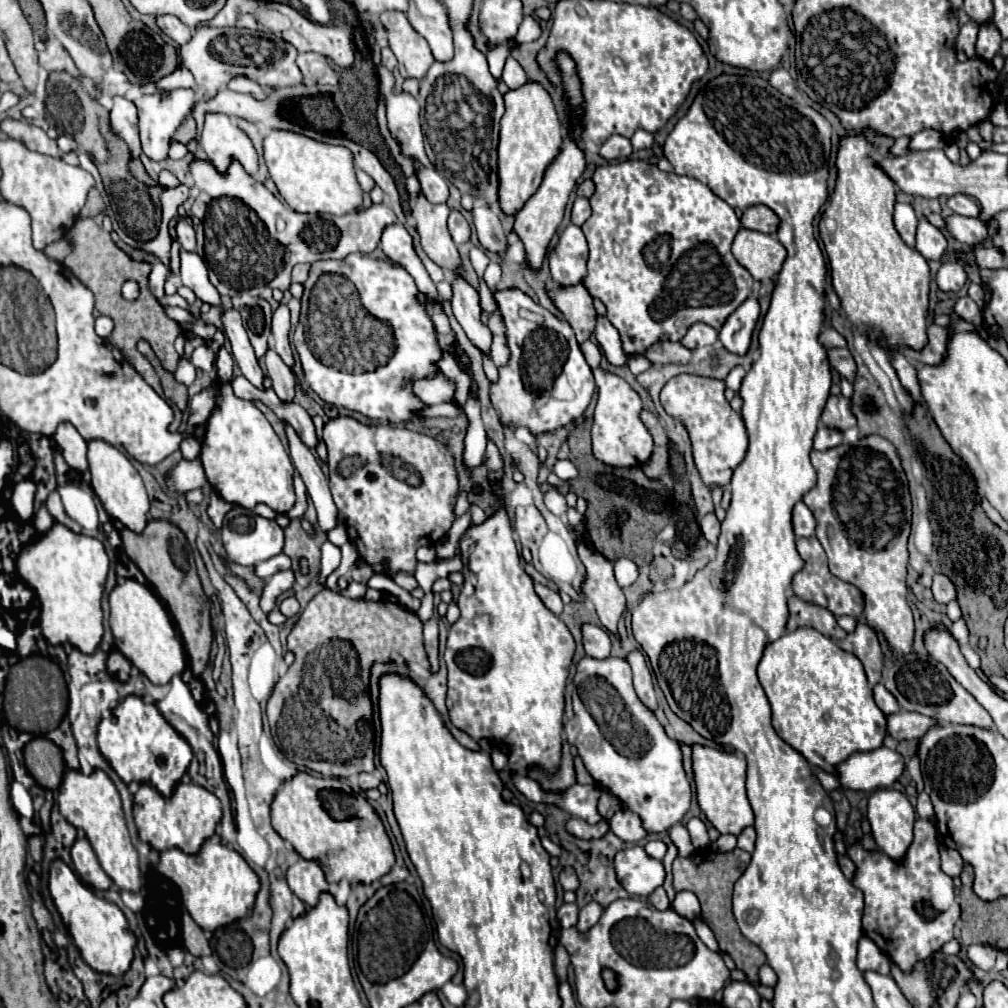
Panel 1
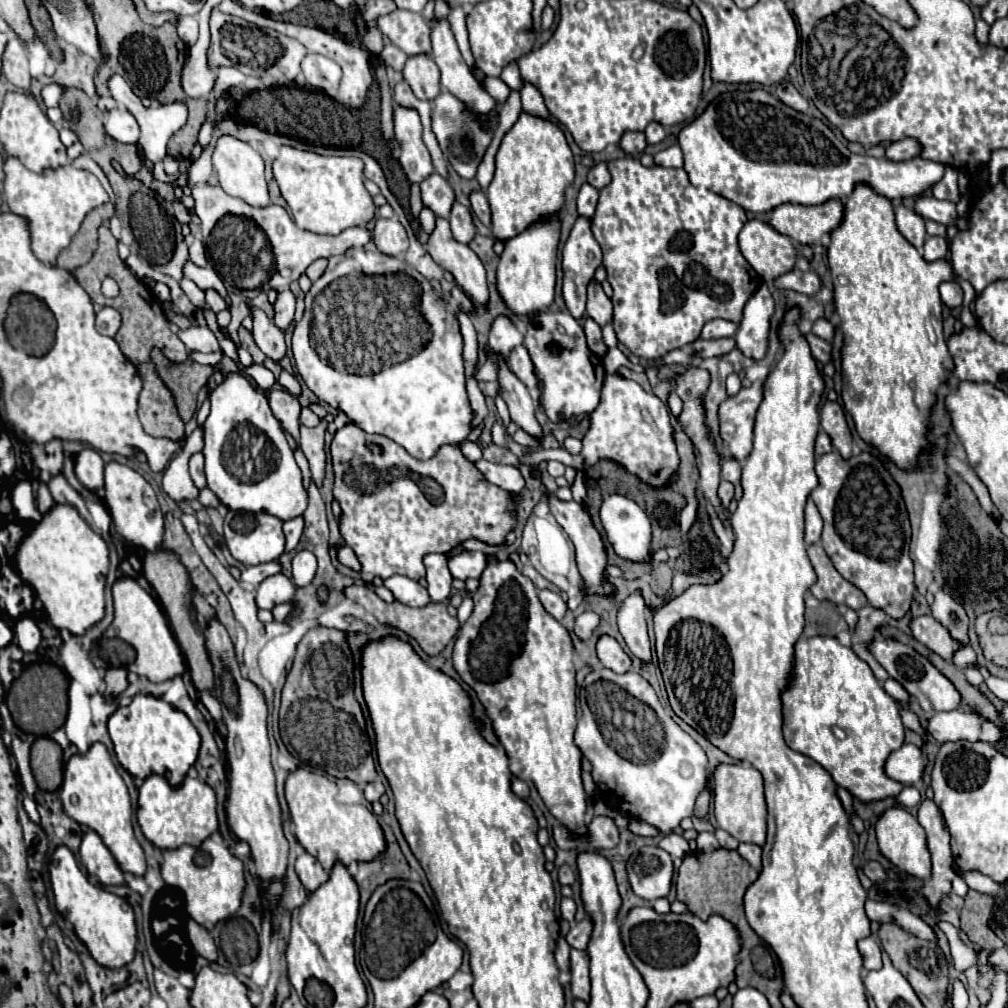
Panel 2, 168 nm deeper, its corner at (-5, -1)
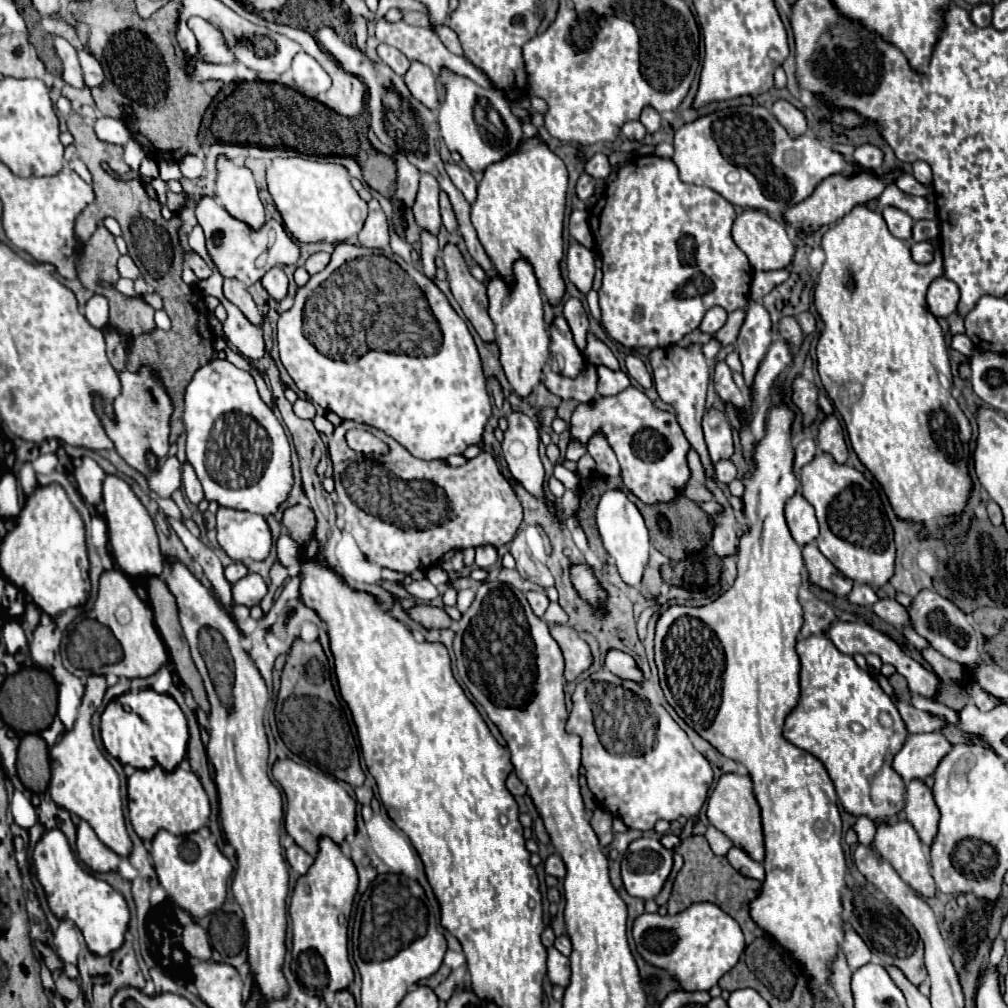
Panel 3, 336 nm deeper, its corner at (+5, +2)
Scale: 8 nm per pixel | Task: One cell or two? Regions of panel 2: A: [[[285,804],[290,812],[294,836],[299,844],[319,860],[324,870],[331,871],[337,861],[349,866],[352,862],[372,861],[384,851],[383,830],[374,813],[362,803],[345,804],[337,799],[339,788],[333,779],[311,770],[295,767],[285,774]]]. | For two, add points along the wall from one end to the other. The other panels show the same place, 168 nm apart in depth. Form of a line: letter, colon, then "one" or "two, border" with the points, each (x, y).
A: one

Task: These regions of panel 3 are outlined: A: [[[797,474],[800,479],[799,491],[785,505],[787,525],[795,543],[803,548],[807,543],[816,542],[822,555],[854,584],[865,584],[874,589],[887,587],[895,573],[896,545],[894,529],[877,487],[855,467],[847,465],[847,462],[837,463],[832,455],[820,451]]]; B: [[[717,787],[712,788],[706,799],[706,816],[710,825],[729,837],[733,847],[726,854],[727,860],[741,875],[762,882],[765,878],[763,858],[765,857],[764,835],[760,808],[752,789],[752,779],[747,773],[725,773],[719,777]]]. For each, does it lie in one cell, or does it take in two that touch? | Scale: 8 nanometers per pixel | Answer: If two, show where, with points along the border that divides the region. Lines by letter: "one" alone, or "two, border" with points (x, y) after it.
A: two, border (799, 490), (815, 511), (819, 529), (816, 541)
B: two, border (734, 846), (742, 848), (761, 863)

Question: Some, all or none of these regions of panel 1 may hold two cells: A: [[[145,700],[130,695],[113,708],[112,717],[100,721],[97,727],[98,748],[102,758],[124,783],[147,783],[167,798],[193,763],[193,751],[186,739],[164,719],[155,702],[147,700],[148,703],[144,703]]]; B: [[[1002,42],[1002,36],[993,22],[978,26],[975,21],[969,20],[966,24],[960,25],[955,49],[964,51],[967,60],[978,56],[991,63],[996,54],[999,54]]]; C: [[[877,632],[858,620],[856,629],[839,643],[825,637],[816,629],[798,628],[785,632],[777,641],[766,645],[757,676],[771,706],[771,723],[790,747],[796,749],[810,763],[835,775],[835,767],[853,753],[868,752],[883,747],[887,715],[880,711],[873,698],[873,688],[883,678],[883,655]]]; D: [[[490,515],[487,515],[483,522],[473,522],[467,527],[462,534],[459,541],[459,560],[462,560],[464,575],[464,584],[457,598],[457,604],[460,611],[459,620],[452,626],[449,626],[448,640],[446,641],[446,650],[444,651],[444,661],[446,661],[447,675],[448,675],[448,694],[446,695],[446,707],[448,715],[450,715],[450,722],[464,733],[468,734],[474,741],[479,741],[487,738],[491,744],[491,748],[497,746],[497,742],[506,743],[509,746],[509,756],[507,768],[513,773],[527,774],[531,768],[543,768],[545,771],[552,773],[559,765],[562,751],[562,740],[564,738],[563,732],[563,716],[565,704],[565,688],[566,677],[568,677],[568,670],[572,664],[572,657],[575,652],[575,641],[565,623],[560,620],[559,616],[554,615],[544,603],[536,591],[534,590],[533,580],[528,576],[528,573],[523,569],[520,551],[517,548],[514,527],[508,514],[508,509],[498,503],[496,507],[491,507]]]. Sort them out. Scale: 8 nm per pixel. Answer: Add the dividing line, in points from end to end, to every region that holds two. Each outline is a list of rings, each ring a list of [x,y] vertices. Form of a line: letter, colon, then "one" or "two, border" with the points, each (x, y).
A: one
B: two, border (979, 26), (974, 43), (977, 55)
C: two, border (838, 643), (844, 650), (851, 652), (859, 661), (863, 667), (867, 683), (872, 688)
D: one

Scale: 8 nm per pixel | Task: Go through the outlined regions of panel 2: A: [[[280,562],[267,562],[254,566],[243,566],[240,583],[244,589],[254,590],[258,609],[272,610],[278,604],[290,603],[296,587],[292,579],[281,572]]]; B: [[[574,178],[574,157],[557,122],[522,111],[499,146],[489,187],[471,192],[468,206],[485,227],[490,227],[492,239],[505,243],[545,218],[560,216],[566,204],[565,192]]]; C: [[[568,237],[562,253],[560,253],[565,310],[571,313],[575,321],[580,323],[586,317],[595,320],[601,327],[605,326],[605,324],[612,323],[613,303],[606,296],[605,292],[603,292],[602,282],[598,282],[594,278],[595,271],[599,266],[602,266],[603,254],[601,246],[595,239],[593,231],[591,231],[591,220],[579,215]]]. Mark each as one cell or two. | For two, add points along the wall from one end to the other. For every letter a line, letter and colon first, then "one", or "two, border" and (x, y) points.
A: two, border (279, 573), (277, 572), (265, 577), (256, 586), (255, 590)
B: two, border (486, 191), (485, 195), (490, 211), (490, 226)
C: two, border (593, 277), (587, 283), (585, 291), (586, 316)

